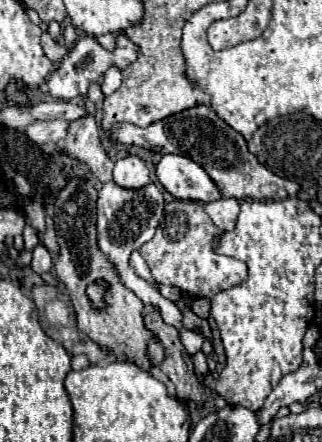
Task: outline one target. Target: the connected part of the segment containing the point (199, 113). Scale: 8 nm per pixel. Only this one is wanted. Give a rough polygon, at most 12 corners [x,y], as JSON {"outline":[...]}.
{"outline":[[209,106],[145,128],[115,122],[125,146],[183,154],[223,198],[289,198],[279,178]]}

